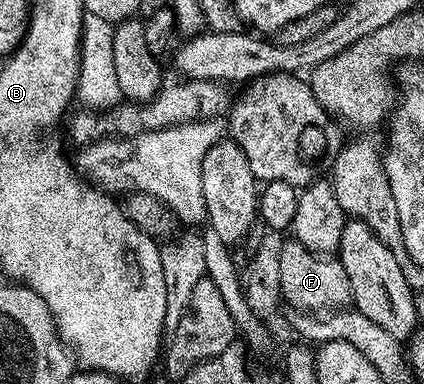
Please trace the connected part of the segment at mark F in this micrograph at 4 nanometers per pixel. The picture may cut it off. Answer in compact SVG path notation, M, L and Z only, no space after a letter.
M287 239L281 244L279 279L282 300L292 310L323 313L342 310L352 304L350 275L340 258L316 255L297 240Z

